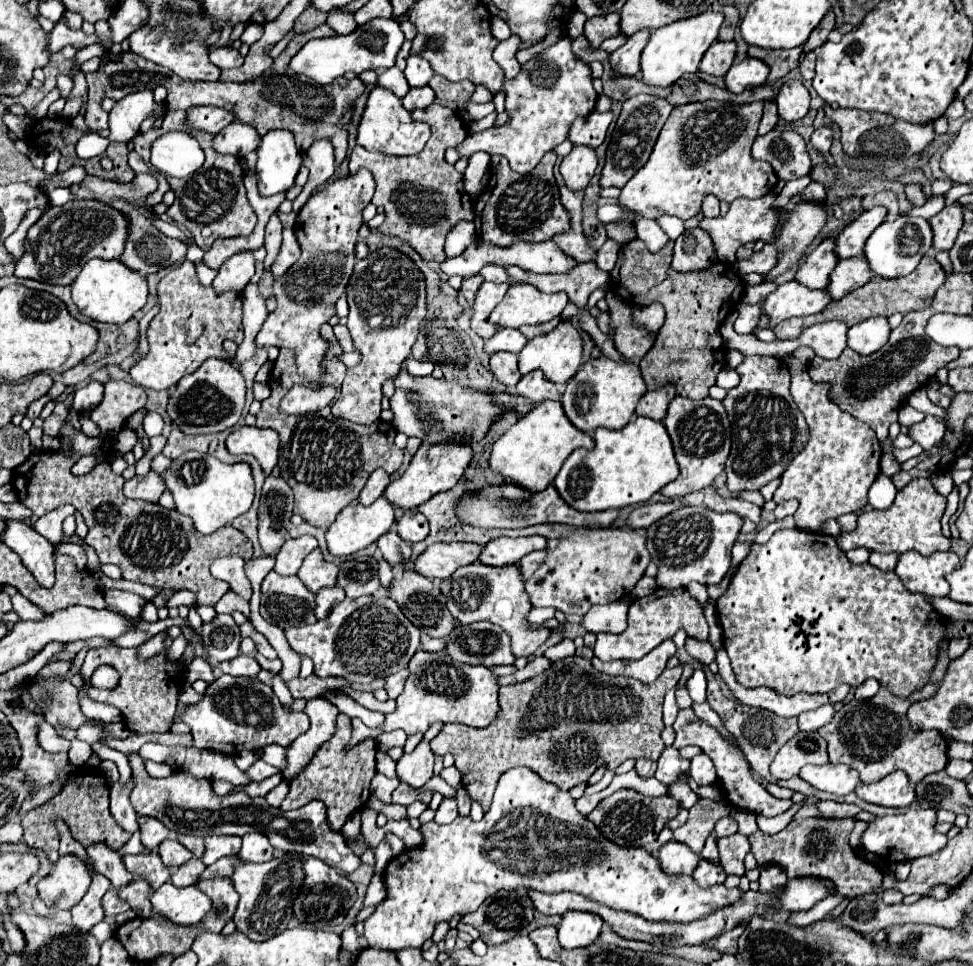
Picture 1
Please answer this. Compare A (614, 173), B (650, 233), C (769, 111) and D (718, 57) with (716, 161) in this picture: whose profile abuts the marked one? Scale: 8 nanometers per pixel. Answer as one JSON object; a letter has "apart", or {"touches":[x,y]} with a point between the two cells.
{"A":{"touches":[650,152]},"B":{"touches":[645,218]},"C":{"touches":[761,118]},"D":"apart"}

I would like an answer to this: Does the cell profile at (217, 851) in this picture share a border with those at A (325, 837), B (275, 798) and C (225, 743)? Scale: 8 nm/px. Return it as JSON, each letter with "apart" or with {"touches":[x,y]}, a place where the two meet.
{"A":{"touches":[223,834]},"B":"apart","C":"apart"}

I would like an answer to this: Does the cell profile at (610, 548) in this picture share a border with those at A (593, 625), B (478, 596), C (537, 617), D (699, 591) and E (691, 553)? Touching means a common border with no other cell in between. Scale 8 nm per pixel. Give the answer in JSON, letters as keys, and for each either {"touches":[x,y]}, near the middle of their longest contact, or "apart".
{"A":{"touches":[604,603]},"B":{"touches":[527,594]},"C":{"touches":[545,606]},"D":"apart","E":{"touches":[647,549]}}

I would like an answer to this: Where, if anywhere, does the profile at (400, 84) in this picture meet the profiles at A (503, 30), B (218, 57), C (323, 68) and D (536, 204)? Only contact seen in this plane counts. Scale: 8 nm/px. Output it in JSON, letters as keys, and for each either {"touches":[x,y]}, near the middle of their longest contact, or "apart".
{"A":"apart","B":"apart","C":{"touches":[387,68]},"D":"apart"}

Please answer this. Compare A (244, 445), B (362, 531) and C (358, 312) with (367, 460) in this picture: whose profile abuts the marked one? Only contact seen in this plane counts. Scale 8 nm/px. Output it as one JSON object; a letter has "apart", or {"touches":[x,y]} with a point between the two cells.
{"A":{"touches":[278,437]},"B":{"touches":[338,514]},"C":{"touches":[352,421]}}

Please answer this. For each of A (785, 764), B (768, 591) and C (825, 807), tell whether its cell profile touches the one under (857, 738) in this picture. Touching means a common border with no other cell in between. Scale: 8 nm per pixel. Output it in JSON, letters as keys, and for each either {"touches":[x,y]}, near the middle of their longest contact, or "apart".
{"A":{"touches":[826,744]},"B":{"touches":[901,697]},"C":"apart"}

